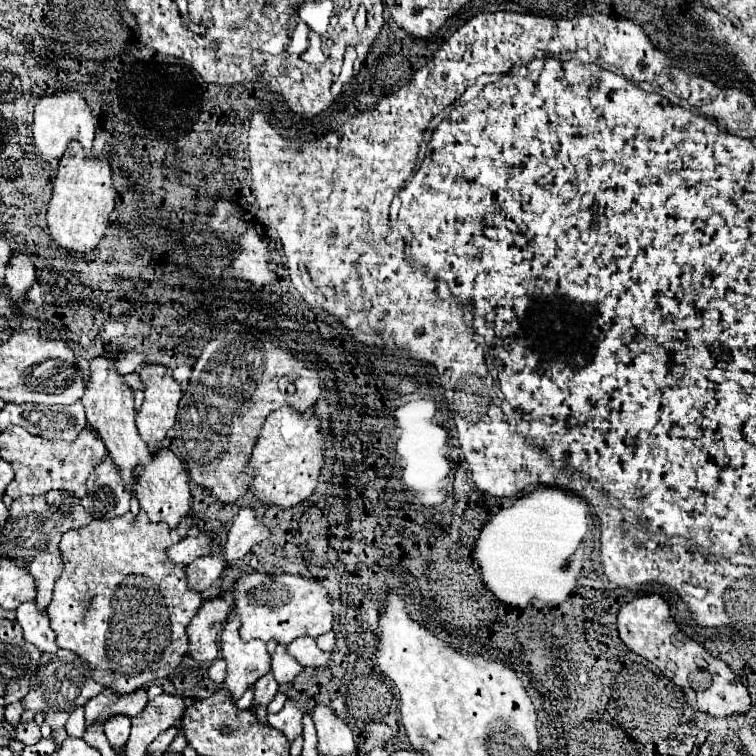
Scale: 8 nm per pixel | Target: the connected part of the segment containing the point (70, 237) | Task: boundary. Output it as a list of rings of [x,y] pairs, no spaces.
[[[70,142],[70,150],[62,154],[58,164],[58,186],[54,184],[52,200],[48,206],[48,228],[52,240],[68,250],[90,252],[96,248],[106,228],[110,226],[110,214],[116,204],[116,188],[112,182],[110,158],[90,156]]]

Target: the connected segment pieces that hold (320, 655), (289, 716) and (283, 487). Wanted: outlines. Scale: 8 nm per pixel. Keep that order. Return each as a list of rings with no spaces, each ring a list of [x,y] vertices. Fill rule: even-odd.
[[[302,636],[296,638],[294,642],[288,644],[288,652],[302,664],[302,666],[314,666],[314,668],[322,668],[330,662],[330,652],[322,652],[316,646],[316,640],[310,636]]]
[[[288,698],[280,712],[268,714],[268,724],[286,734],[286,738],[292,742],[302,732],[302,708],[296,704],[296,700]]]
[[[292,408],[274,410],[264,422],[250,466],[256,472],[252,478],[252,494],[264,504],[290,508],[312,496],[324,466],[324,440],[318,416],[304,416]]]

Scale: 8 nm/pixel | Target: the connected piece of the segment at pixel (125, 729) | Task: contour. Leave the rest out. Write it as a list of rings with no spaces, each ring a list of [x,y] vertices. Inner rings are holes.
[[[116,714],[114,718],[110,718],[110,722],[104,722],[104,732],[112,748],[124,746],[130,736],[130,718],[126,718],[124,714]]]

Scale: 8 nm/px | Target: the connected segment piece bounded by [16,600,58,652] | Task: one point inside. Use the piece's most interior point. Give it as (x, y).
(35, 624)

